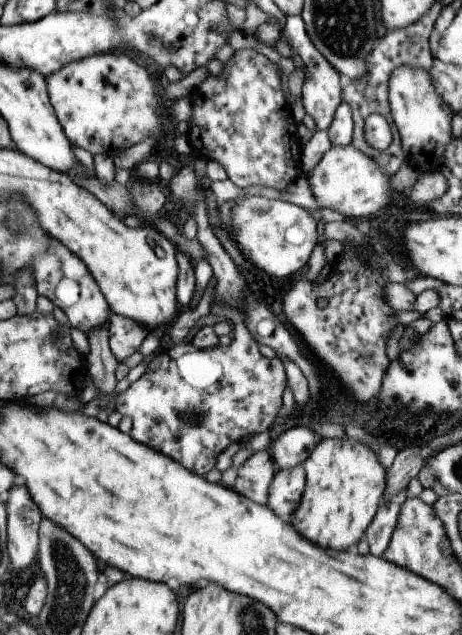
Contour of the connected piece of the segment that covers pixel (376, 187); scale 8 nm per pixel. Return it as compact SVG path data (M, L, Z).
M353 146L331 147L324 153L318 164L310 169L301 181L309 187L320 208L340 213L345 219L366 219L374 211L389 205L389 183L377 164L357 151Z

